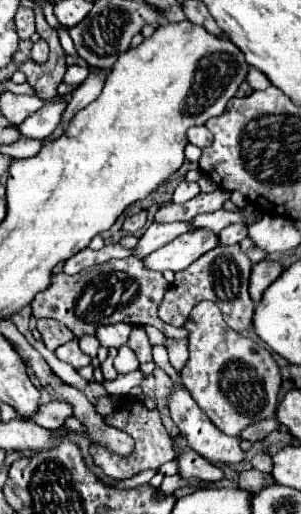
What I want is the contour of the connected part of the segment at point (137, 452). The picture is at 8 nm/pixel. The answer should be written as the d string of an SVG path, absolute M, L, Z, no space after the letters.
M124 400L124 402L122 402L122 406L120 406L112 416L106 418L106 422L110 422L112 426L116 426L116 428L128 432L128 434L134 438L136 448L134 448L132 456L120 458L120 456L108 452L106 448L102 448L102 446L98 446L98 444L92 444L92 446L90 446L90 454L92 454L94 462L96 462L108 476L112 476L112 478L116 478L116 480L132 478L132 476L136 476L138 472L142 472L142 470L146 470L146 468L156 468L156 470L158 470L160 464L164 464L164 462L168 462L168 460L174 458L172 440L170 440L166 428L162 426L158 412L156 412L156 410L148 410L144 404L134 402L134 400Z

